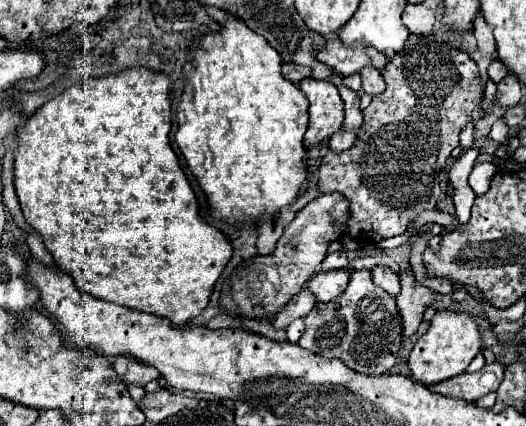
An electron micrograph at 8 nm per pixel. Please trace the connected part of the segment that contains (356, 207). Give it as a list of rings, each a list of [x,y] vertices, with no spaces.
[[[408,36],[404,48],[384,66],[382,76],[386,80],[386,90],[380,96],[374,96],[370,106],[362,112],[364,126],[360,128],[354,146],[340,154],[328,152],[318,170],[320,192],[344,192],[348,198],[350,218],[346,234],[360,246],[404,234],[408,224],[422,210],[436,210],[442,196],[438,174],[450,152],[460,144],[460,130],[472,122],[474,108],[480,104],[484,88],[476,62],[466,52],[452,44],[438,42],[434,36]]]

